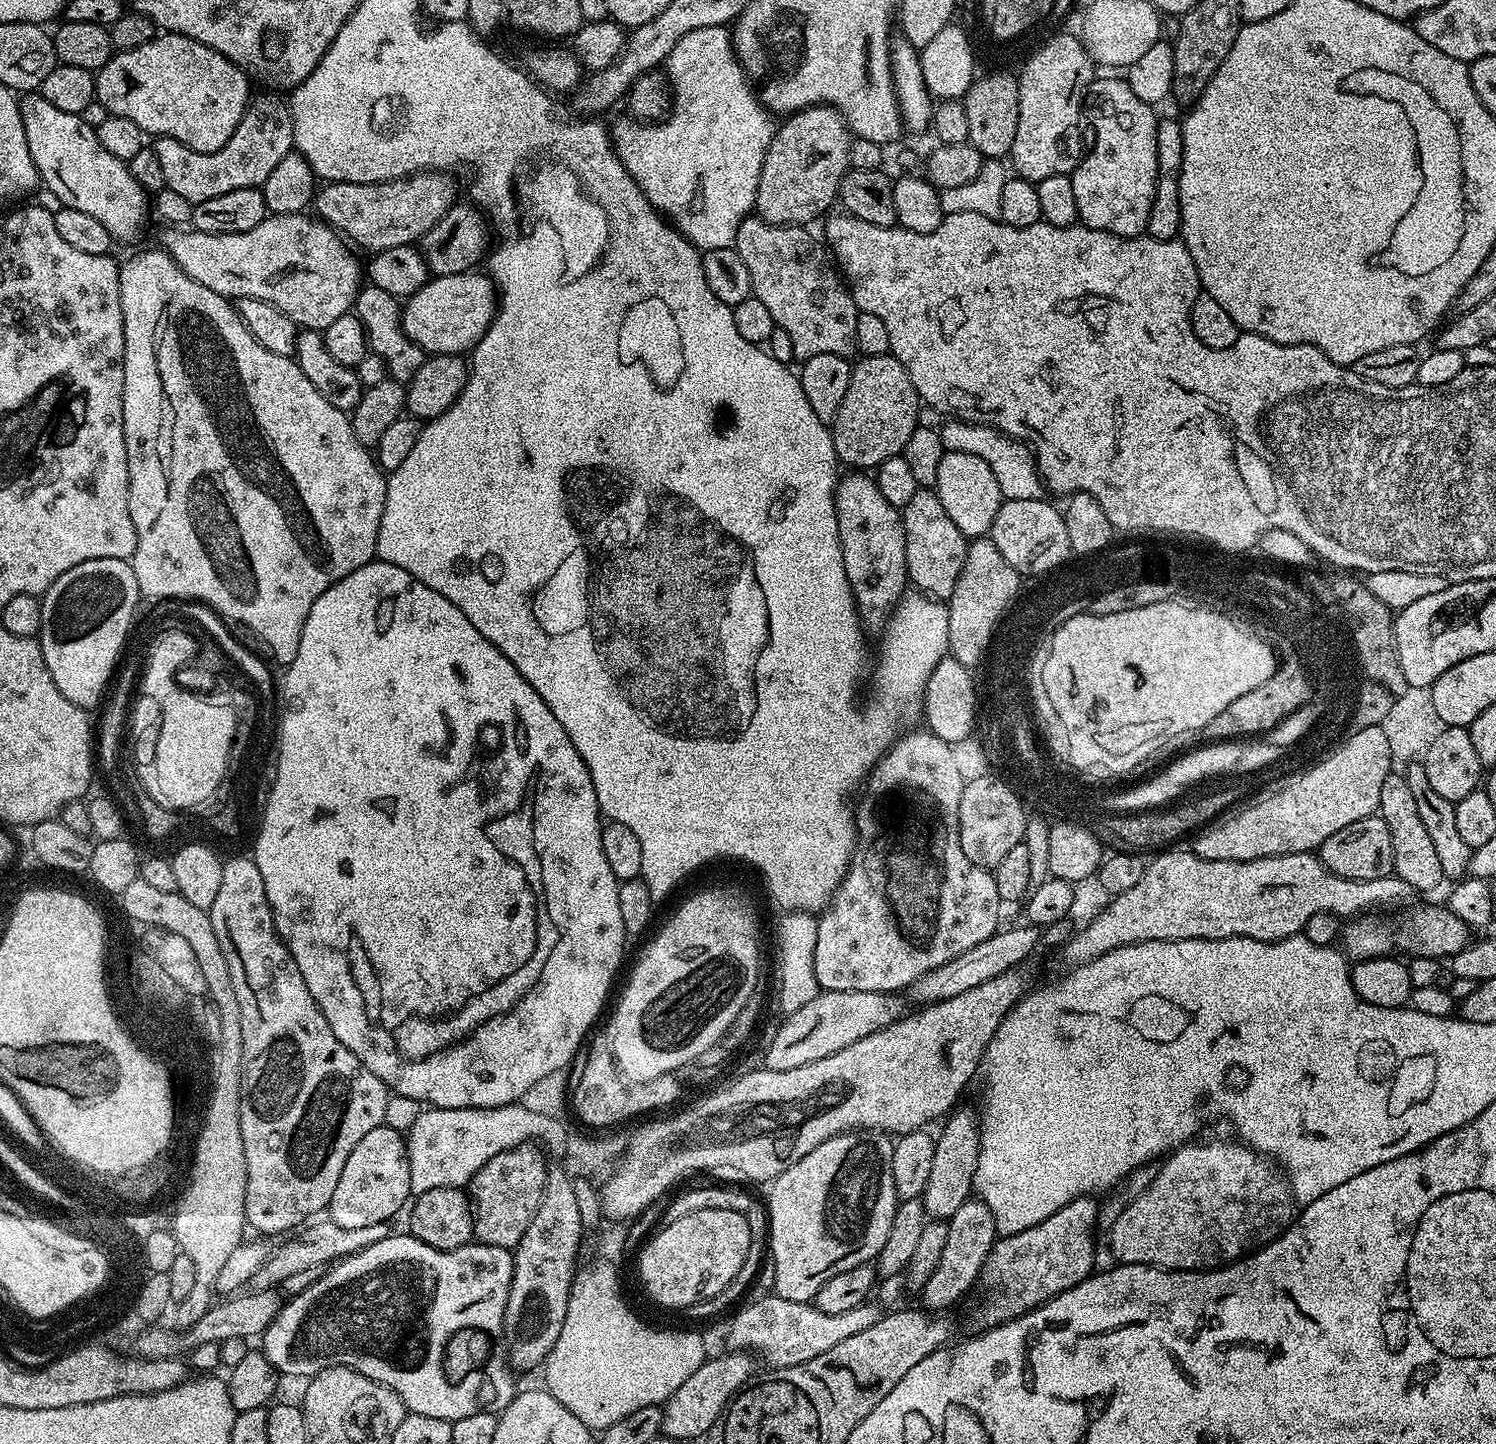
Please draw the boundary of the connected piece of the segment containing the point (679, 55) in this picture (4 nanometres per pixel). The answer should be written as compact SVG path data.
M706 26L702 30L690 30L690 34L678 38L678 46L674 46L674 50L670 50L666 61L666 75L672 89L672 107L666 119L663 122L641 122L635 118L618 121L616 125L611 125L610 128L612 147L616 149L616 157L622 162L622 166L626 166L630 178L634 178L634 182L642 190L642 194L646 194L646 198L652 203L652 207L701 253L733 247L738 234L738 226L744 221L745 216L749 215L756 207L762 162L768 153L774 131L773 117L768 109L761 104L757 89L750 83L744 67L737 60L736 51L732 49L732 33L725 26Z

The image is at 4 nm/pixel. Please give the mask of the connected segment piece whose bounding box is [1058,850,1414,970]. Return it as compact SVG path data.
M1164 850L1157 860L1148 860L1142 878L1138 878L1131 890L1111 897L1108 905L1085 928L1077 927L1072 936L1059 949L1061 969L1071 970L1097 960L1115 948L1141 944L1147 940L1225 940L1245 936L1255 940L1285 940L1303 933L1308 919L1319 912L1332 912L1341 918L1355 918L1369 910L1384 910L1395 904L1407 905L1414 890L1406 886L1395 874L1386 878L1374 878L1370 882L1358 882L1342 878L1324 867L1319 855L1299 852L1285 856L1267 856L1257 860L1218 862L1198 858L1195 852Z

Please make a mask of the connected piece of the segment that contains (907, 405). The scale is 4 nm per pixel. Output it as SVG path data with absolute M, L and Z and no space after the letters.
M891 354L887 356L860 356L857 361L852 364L850 386L846 386L846 398L842 398L842 406L838 406L836 421L830 425L830 431L832 433L832 441L834 442L836 458L841 465L849 464L849 466L852 467L849 469L852 470L875 470L880 467L882 462L886 462L886 458L894 458L895 456L899 456L903 453L906 442L910 442L910 434L914 434L914 430L918 427L916 419L918 418L918 410L922 406L922 401L920 399L920 395L916 392L914 382L910 382L910 374L906 374L906 366L902 366L902 362L898 362L898 358L896 356Z

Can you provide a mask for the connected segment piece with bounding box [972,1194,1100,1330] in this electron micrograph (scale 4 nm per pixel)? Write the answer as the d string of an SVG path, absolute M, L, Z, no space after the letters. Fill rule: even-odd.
M1095 1195L1079 1196L1074 1198L1074 1202L1062 1206L1062 1210L1050 1214L1050 1218L1013 1236L1001 1235L993 1244L980 1270L979 1283L985 1284L988 1289L984 1292L984 1301L972 1312L973 1318L976 1319L975 1327L980 1330L993 1328L996 1324L1004 1324L1008 1320L1018 1318L1034 1310L1039 1304L1045 1304L1050 1298L1078 1286L1078 1282L1093 1275L1092 1263L1096 1260L1096 1248L1092 1245L1092 1227L1097 1227L1099 1214L1100 1204Z

